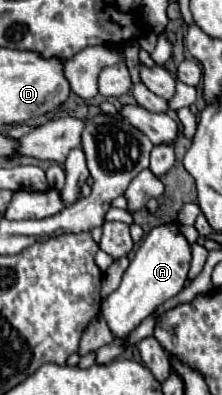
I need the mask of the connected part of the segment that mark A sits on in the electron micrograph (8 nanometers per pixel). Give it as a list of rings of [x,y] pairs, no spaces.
[[[178,223],[154,227],[140,243],[138,251],[134,253],[130,267],[126,269],[120,287],[108,295],[102,313],[104,319],[114,335],[114,339],[126,341],[128,335],[146,319],[150,317],[158,305],[168,301],[170,297],[178,295],[186,283],[188,267],[190,267],[190,245],[188,241],[176,231]]]

